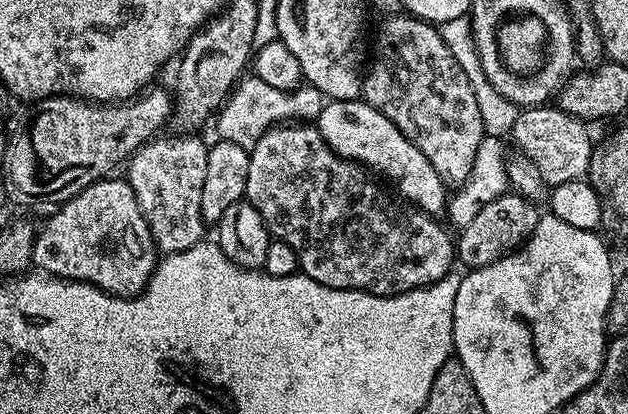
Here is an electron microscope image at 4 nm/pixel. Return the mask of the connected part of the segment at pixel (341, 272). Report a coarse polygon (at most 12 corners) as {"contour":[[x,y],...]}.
{"contour":[[281,122],[245,202],[301,274],[403,295],[447,278],[435,216]]}

